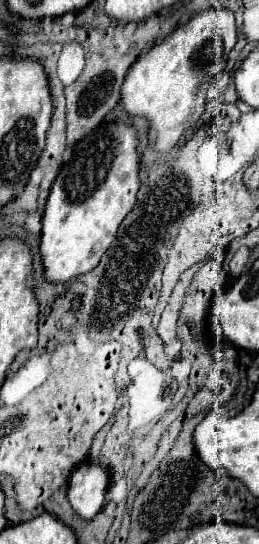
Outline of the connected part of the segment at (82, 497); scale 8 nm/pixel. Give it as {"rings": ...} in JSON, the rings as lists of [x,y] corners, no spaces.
{"rings":[[[92,460],[82,462],[72,472],[68,482],[68,500],[74,512],[84,520],[92,520],[104,506],[108,484],[108,470],[102,470],[102,466],[94,464]]]}

